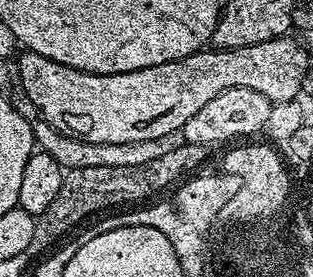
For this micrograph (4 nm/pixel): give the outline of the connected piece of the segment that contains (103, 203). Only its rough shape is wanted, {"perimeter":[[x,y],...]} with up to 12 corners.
{"perimeter":[[182,145],[142,167],[69,168],[35,216],[38,257],[70,228],[175,184],[214,147]]}

